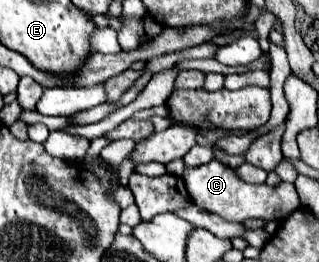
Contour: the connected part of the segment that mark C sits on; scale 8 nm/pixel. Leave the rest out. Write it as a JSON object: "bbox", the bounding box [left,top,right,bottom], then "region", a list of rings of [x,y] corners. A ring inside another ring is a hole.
{"bbox":[182,161,300,223],"region":[[[210,161],[206,165],[186,169],[182,179],[186,183],[186,189],[188,189],[194,205],[198,205],[200,209],[210,211],[230,223],[242,223],[246,219],[280,221],[280,217],[284,217],[300,207],[300,199],[298,199],[294,183],[282,181],[276,187],[270,187],[266,183],[252,185],[252,183],[246,183],[244,179],[240,179],[232,167],[222,165],[218,161]]]}

